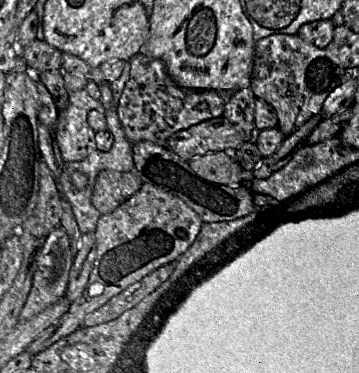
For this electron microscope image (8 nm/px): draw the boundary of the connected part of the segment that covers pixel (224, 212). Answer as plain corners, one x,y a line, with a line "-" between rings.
151,141
131,145
134,171
143,183
171,193
192,208
203,222
230,221
241,218
253,210
253,192
247,184
227,186
199,176
184,160
164,146

